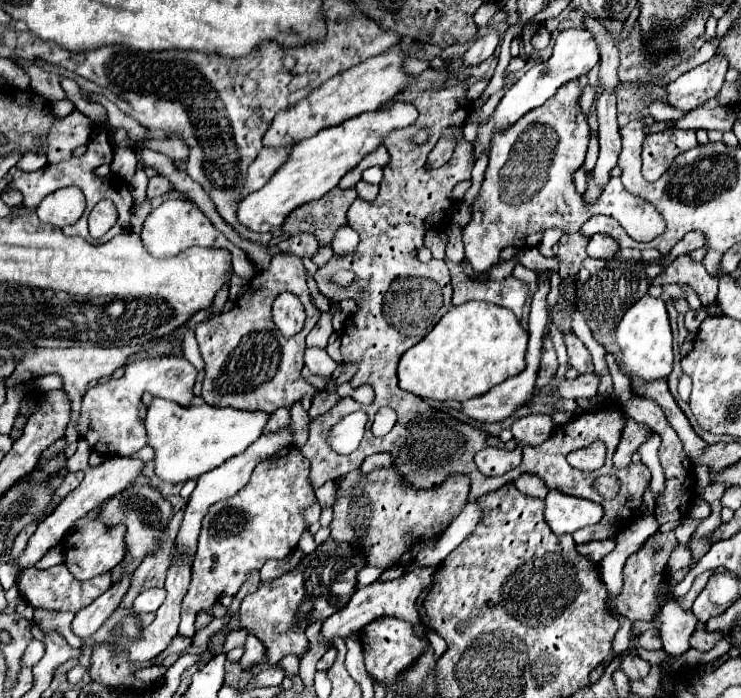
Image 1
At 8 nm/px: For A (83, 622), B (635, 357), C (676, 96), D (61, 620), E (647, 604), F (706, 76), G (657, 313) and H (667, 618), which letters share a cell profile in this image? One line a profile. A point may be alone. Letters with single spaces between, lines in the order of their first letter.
A
B G
C F
D
E
H

